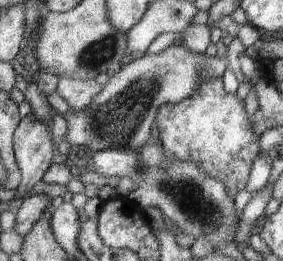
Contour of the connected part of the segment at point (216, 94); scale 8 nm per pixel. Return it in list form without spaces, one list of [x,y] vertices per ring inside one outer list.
[[[205,77],[205,81],[200,82],[199,88],[192,97],[187,97],[181,103],[161,105],[156,114],[156,121],[159,129],[159,139],[161,144],[168,150],[169,157],[173,161],[191,161],[201,165],[201,169],[211,177],[223,181],[228,193],[235,201],[237,194],[245,189],[249,180],[251,167],[255,157],[259,155],[259,137],[251,131],[249,119],[245,113],[243,103],[237,99],[237,95],[229,95],[223,91],[221,77]]]

